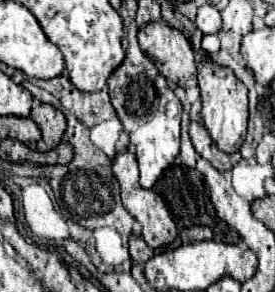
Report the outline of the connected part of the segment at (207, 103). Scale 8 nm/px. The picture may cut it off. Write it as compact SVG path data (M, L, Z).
M186 18L186 28L182 30L186 34L186 38L192 44L194 50L194 58L196 58L196 66L198 66L198 88L200 88L200 96L202 96L202 124L206 126L210 138L216 142L216 146L226 152L238 152L244 136L246 136L246 122L248 122L248 90L246 86L232 74L230 68L218 66L216 62L212 62L212 58L200 48L200 40L202 40L202 32L196 28L194 22L190 22Z

